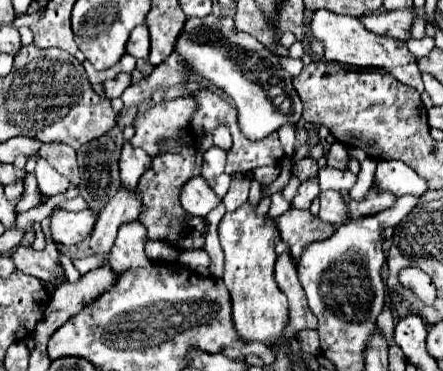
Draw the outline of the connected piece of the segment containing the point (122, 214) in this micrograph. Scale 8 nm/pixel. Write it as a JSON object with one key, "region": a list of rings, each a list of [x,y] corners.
{"region":[[[120,188],[118,194],[100,212],[98,222],[94,226],[94,232],[92,232],[92,238],[90,238],[90,248],[94,254],[104,256],[102,264],[108,264],[108,256],[110,256],[112,246],[114,246],[118,228],[122,224],[134,222],[138,218],[140,208],[142,206],[138,204],[136,192],[126,192],[124,188]]]}

